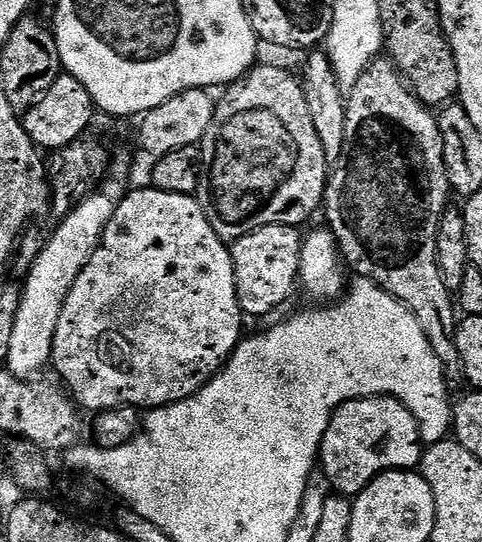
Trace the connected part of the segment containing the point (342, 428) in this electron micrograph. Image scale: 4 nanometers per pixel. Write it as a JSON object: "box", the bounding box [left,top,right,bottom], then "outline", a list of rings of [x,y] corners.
{"box":[320,397,423,499],"outline":[[[358,397],[343,403],[330,417],[328,431],[322,436],[320,471],[335,494],[353,499],[382,473],[392,469],[417,470],[423,452],[418,421],[398,398]]]}

